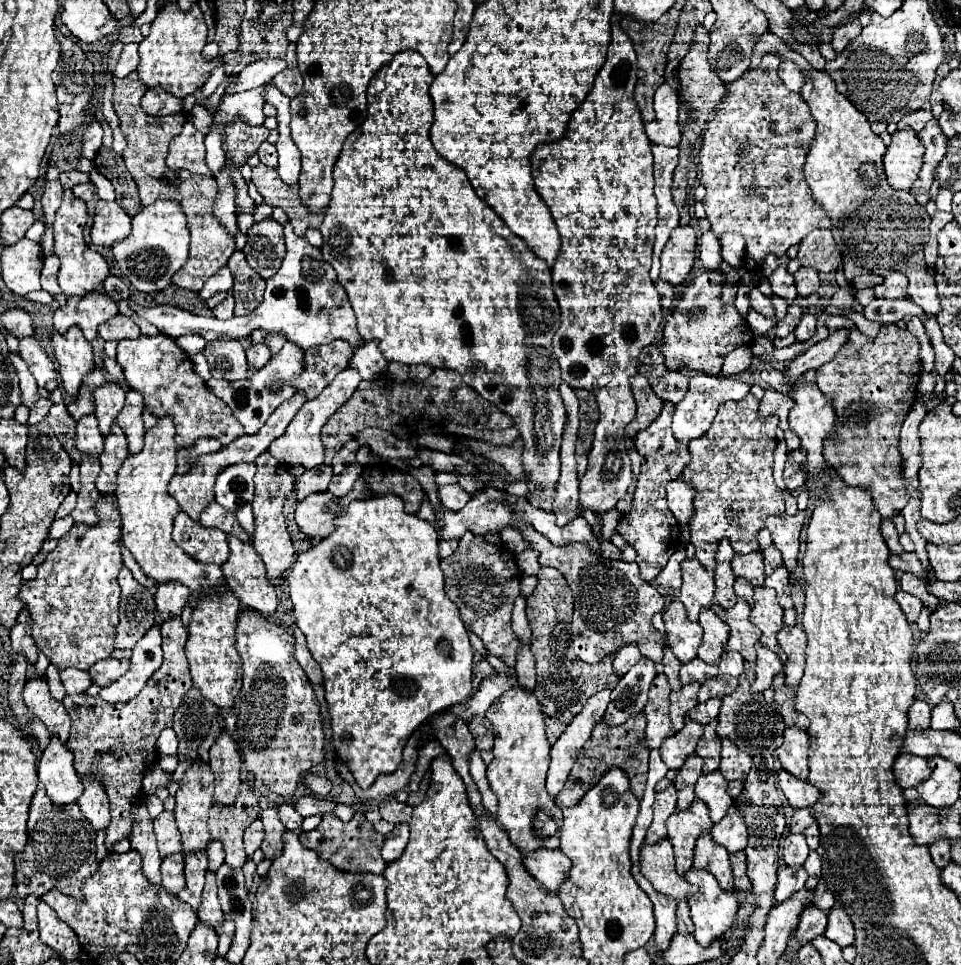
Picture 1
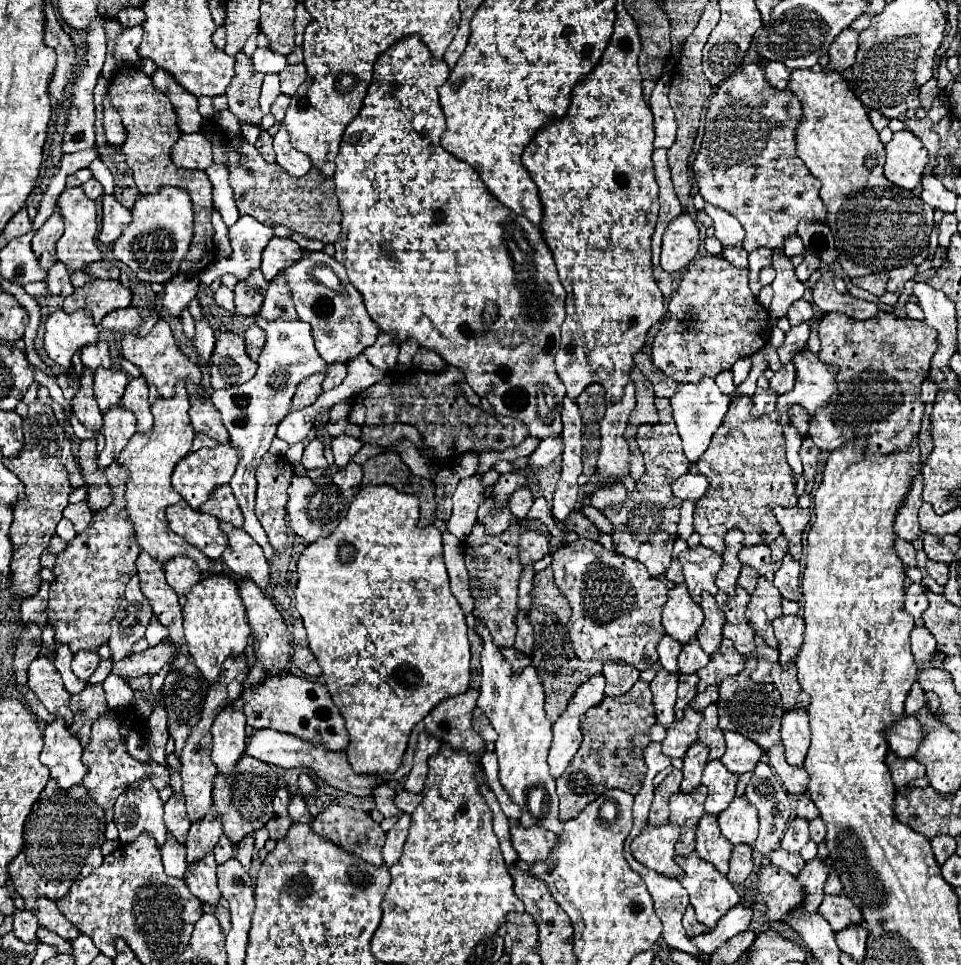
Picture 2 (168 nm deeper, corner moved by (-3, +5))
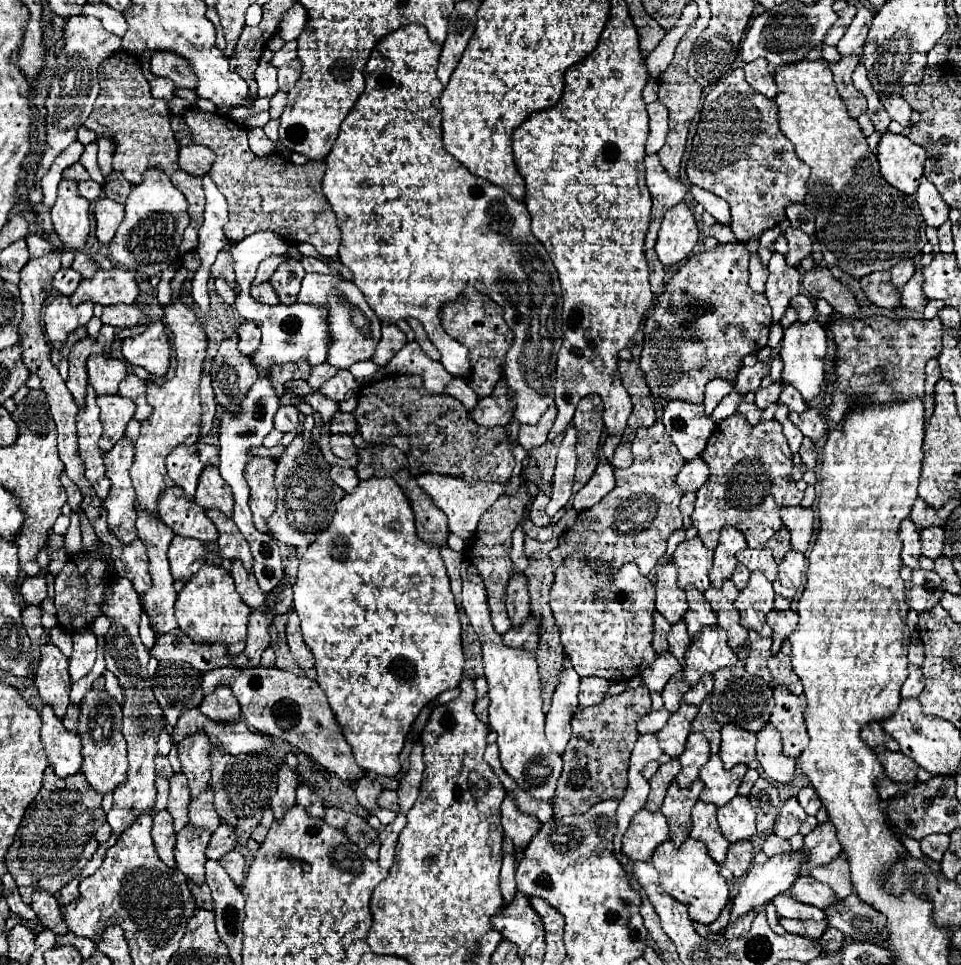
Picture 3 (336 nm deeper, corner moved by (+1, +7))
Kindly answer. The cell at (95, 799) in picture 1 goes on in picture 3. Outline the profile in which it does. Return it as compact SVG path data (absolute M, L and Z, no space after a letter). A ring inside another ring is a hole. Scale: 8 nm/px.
M87 691L81 701L81 713L79 713L79 729L77 729L81 741L83 741L83 775L87 777L89 785L99 793L111 793L119 783L127 777L127 743L121 735L121 705L115 697L111 697L107 691Z

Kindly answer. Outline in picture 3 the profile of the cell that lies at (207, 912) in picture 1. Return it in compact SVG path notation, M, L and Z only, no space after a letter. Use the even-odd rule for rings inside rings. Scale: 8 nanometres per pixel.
M185 825L181 833L177 833L177 843L175 843L175 861L181 873L195 883L205 881L205 847L209 843L211 833L205 829L197 829L193 825Z

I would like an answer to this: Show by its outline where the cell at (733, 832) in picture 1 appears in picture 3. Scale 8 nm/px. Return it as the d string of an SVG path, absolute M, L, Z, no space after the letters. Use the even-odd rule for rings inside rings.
M737 795L727 805L723 805L717 811L717 821L723 835L731 843L751 839L751 835L755 833L755 811L749 799L743 795Z

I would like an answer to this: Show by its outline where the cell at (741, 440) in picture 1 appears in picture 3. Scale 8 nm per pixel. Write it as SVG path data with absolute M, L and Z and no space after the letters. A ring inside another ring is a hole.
M735 413L715 427L701 457L709 465L711 475L697 491L691 519L705 547L715 549L719 531L731 525L745 535L749 547L763 549L767 539L783 527L779 517L781 507L801 505L803 499L803 493L791 479L793 461L781 423L771 419L751 427L741 413Z

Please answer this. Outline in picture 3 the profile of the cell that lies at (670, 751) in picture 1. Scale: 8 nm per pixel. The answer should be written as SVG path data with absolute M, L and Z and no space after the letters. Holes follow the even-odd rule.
M681 703L679 711L671 715L667 725L657 733L659 747L669 755L669 757L679 757L683 753L687 735L691 733L691 723L697 715L697 707L689 703Z

